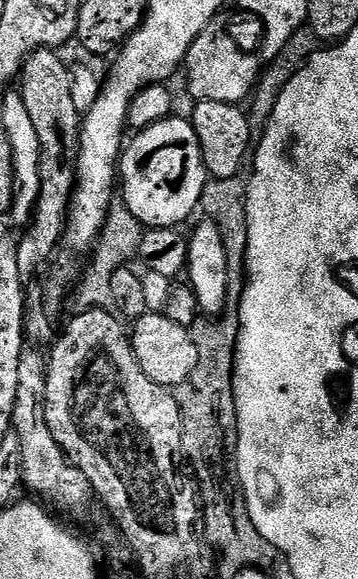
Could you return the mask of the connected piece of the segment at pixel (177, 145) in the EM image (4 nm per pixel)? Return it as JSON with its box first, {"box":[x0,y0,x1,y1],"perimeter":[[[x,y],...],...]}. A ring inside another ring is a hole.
{"box":[120,115,208,229],"perimeter":[[[171,115],[165,117],[163,121],[160,123],[156,123],[152,127],[148,127],[147,129],[141,130],[137,134],[138,137],[134,142],[127,144],[125,146],[124,152],[120,158],[120,197],[121,200],[125,202],[127,208],[130,209],[132,215],[136,217],[140,222],[142,222],[143,226],[152,228],[152,229],[173,229],[175,227],[181,226],[181,221],[186,221],[190,216],[193,215],[194,209],[196,210],[202,204],[202,192],[204,191],[204,187],[206,186],[208,180],[208,174],[206,172],[206,164],[204,163],[204,159],[202,158],[202,152],[200,151],[200,143],[198,142],[198,136],[196,135],[196,131],[194,130],[193,124],[189,120],[186,121],[182,117],[178,117],[179,115]]]}

